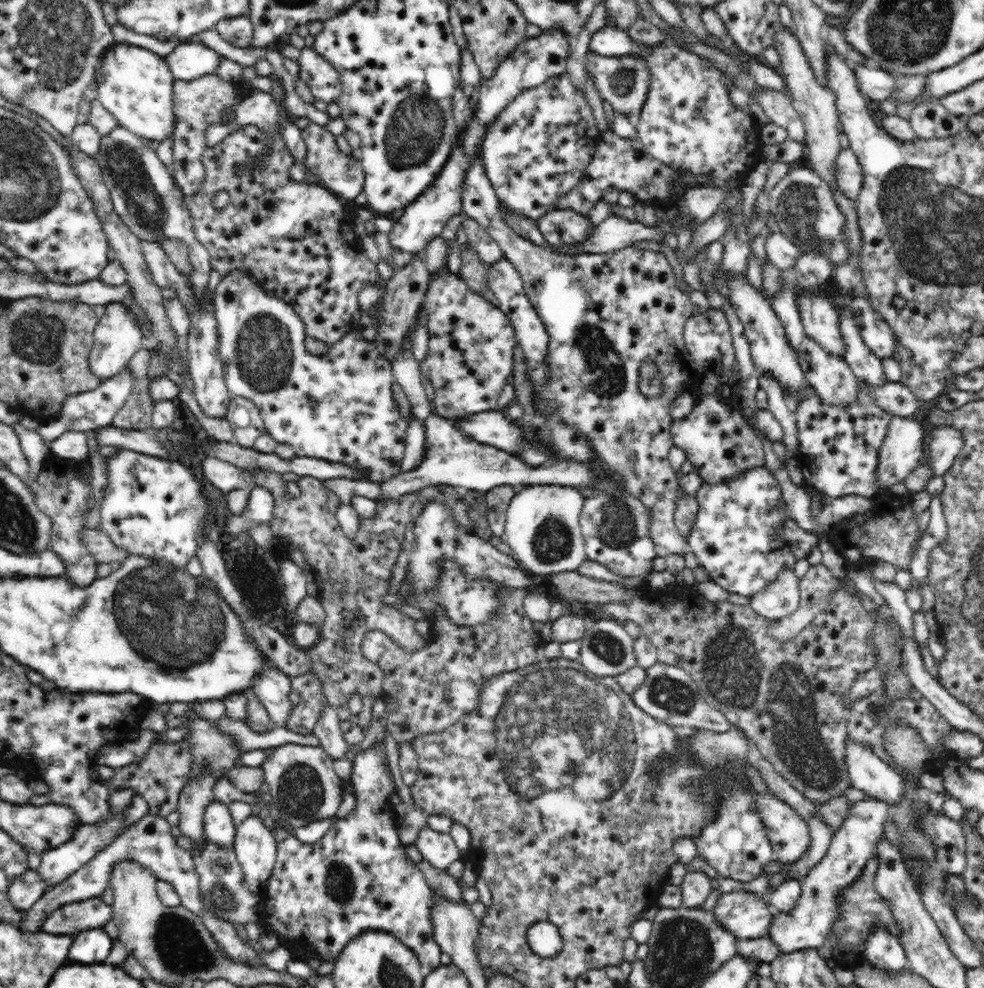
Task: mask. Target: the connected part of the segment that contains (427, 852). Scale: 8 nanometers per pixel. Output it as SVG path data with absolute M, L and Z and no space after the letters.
M428 825L419 831L414 844L423 858L440 870L447 869L456 860L464 859L450 833L436 832Z

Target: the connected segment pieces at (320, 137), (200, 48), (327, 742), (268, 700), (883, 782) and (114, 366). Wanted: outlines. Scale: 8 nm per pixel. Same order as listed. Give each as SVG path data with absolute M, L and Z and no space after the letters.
M308 124L302 130L302 136L306 143L306 160L309 172L315 177L319 178L322 186L330 189L342 201L347 202L354 200L363 190L365 176L363 173L363 166L359 163L354 155L348 156L344 154L338 143L336 142L336 135L329 132L325 126L318 126L318 124Z
M200 42L180 44L164 57L173 77L181 81L196 80L216 73L222 59L218 52Z
M327 703L313 730L316 737L320 739L321 748L334 760L346 759L346 754L350 750L356 751L346 743L340 721L336 708Z
M266 662L263 672L254 680L251 689L268 711L273 726L286 728L288 716L294 708L290 701L290 693L293 691L290 677L272 662Z
M848 738L844 753L848 777L854 788L889 805L898 804L898 800L906 794L902 775L881 761L870 748Z
M110 301L105 304L102 318L96 321L93 329L92 345L88 356L90 371L102 380L112 378L124 369L130 362L130 358L144 346L144 337L134 315L128 312L122 301Z

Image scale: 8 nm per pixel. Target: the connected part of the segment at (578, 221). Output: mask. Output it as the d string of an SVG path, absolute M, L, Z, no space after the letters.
M551 209L537 220L546 247L582 244L592 233L594 224L590 217L576 213L574 209Z

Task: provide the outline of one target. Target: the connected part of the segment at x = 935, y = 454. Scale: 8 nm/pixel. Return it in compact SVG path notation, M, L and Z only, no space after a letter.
M940 425L930 432L929 437L930 440L926 437L928 460L925 462L932 468L935 476L944 475L960 456L964 437L960 430L952 425Z

